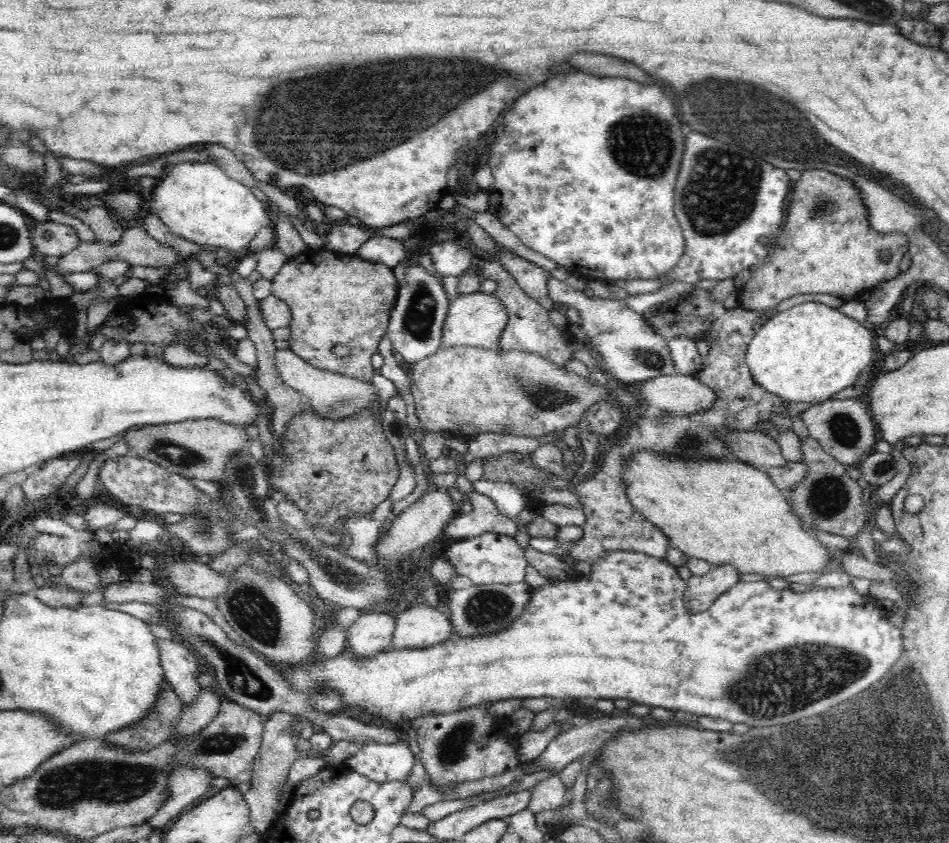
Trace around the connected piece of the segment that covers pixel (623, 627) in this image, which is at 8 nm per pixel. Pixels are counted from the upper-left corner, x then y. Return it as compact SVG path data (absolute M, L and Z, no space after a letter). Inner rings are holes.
M616 550L616 552L608 552L606 556L596 560L592 564L589 577L577 573L572 580L574 582L570 582L570 584L552 584L550 586L546 583L546 586L535 589L521 618L515 621L510 629L496 632L496 634L444 640L436 646L422 648L422 650L394 650L390 648L384 652L378 652L366 660L354 658L351 653L343 651L335 657L319 657L310 664L291 665L286 670L280 670L280 673L298 691L306 691L311 695L318 689L320 689L320 693L323 693L324 689L334 689L342 695L342 706L355 708L355 712L368 712L380 720L395 724L400 720L402 722L418 720L428 713L444 714L485 702L551 696L551 698L564 698L567 701L583 698L606 698L614 701L617 698L626 698L635 704L661 706L671 711L682 710L682 712L690 712L696 716L718 716L718 718L726 718L734 724L742 722L750 727L768 727L796 722L802 718L812 718L812 716L822 714L822 712L842 704L844 700L850 700L852 696L868 690L870 686L880 682L892 670L892 666L896 664L896 660L902 656L902 650L904 650L902 628L890 624L888 610L880 609L872 595L862 596L858 594L851 582L847 586L838 588L820 587L800 593L789 589L771 588L766 580L758 582L739 580L730 590L720 594L718 601L712 603L708 611L691 614L690 611L686 610L683 601L687 580L683 580L678 575L676 567L666 559L660 560L632 550ZM818 662L826 662L826 664L822 668L818 668Z

